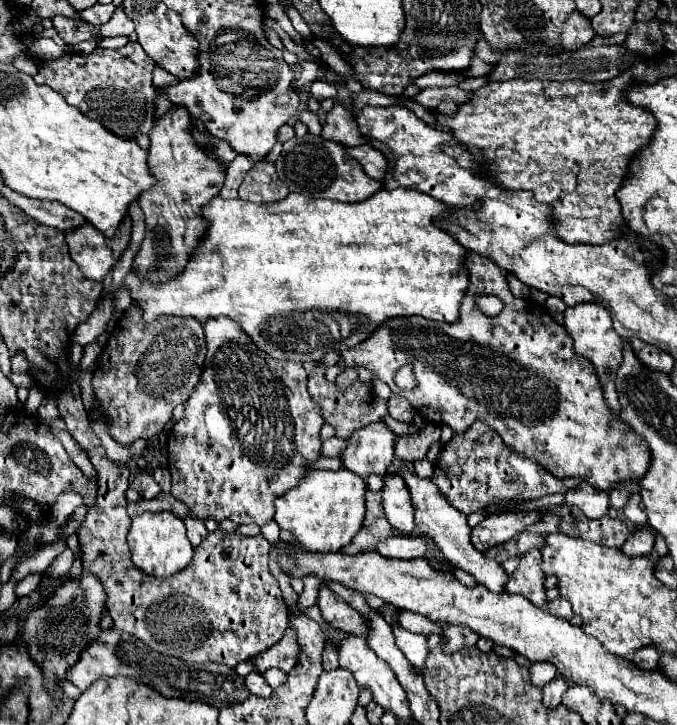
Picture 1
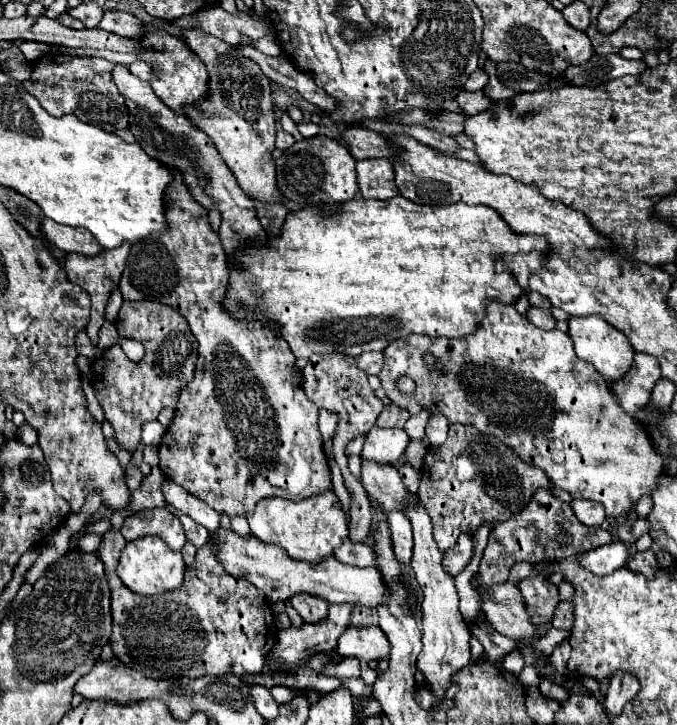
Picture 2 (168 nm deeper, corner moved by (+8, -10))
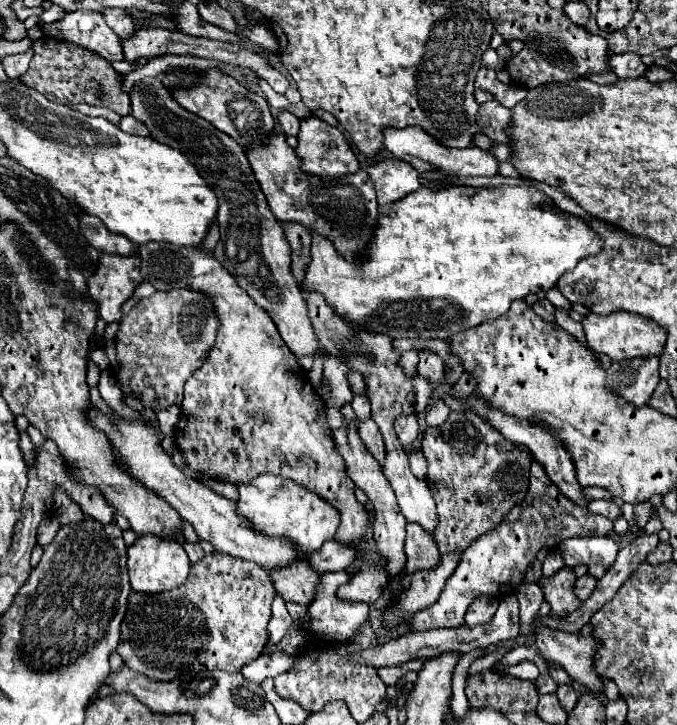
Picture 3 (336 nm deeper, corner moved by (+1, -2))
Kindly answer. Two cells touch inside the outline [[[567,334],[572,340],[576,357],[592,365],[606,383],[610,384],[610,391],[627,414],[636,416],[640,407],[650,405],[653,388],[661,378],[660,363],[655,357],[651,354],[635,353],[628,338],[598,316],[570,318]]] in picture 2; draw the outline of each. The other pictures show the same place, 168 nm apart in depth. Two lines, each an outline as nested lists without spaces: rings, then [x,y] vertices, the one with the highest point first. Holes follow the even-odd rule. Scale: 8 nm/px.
[[[598,316],[572,317],[568,320],[568,336],[573,343],[574,353],[580,360],[592,365],[606,383],[614,384],[631,368],[635,356],[634,347],[620,330]]]
[[[635,353],[631,368],[620,380],[615,380],[609,388],[617,398],[619,406],[630,415],[637,415],[637,410],[650,405],[653,388],[661,378],[660,363],[646,353]]]

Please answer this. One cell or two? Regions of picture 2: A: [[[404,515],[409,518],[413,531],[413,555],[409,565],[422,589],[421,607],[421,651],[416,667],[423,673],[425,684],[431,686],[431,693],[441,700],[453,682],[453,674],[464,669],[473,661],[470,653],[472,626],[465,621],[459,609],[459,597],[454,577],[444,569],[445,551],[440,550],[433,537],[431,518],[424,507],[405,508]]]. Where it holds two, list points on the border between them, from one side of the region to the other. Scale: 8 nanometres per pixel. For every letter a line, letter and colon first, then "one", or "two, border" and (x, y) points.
A: one

